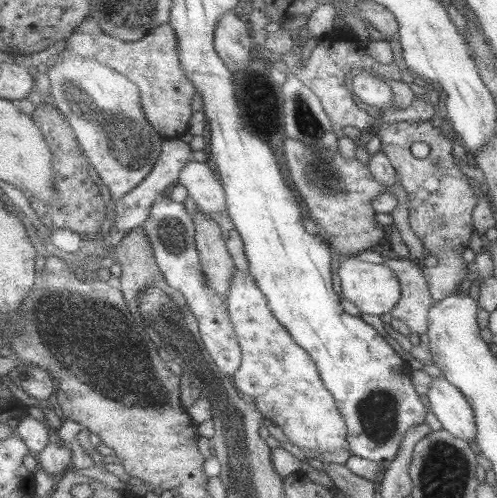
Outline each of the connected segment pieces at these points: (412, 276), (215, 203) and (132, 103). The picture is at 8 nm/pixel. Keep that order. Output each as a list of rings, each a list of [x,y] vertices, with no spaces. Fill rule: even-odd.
[[[385,258],[384,265],[393,269],[402,286],[402,297],[391,315],[402,320],[417,334],[429,330],[430,308],[435,304],[425,269],[409,258]]]
[[[189,161],[181,171],[179,183],[187,188],[199,210],[207,214],[228,214],[224,184],[207,161]]]
[[[63,57],[61,63],[57,63],[53,68],[49,67],[47,76],[51,82],[54,104],[67,116],[81,142],[80,146],[102,182],[109,188],[111,201],[114,201],[116,206],[126,194],[137,188],[151,174],[166,140],[145,115],[139,85],[113,68],[85,57]]]

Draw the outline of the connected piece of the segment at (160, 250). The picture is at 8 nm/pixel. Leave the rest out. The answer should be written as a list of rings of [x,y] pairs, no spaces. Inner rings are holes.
[[[164,197],[154,203],[150,217],[144,225],[156,250],[157,264],[166,276],[168,283],[183,293],[188,305],[197,317],[200,331],[207,350],[225,376],[234,378],[240,370],[244,352],[236,333],[236,326],[226,300],[209,284],[203,268],[202,258],[196,243],[196,224],[187,212],[185,204]]]

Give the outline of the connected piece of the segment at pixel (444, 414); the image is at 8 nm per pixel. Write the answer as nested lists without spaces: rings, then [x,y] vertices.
[[[445,376],[435,377],[431,381],[431,387],[429,388],[427,397],[430,402],[430,410],[437,416],[441,424],[443,424],[443,429],[448,430],[457,437],[461,437],[463,440],[469,441],[475,447],[478,446],[477,419],[473,405],[457,386],[450,380],[447,380]]]

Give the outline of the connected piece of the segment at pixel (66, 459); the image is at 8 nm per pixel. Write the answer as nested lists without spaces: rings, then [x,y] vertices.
[[[52,429],[50,443],[43,452],[37,455],[37,458],[41,463],[41,471],[47,472],[51,476],[62,477],[73,469],[73,450],[60,437],[57,429]]]

